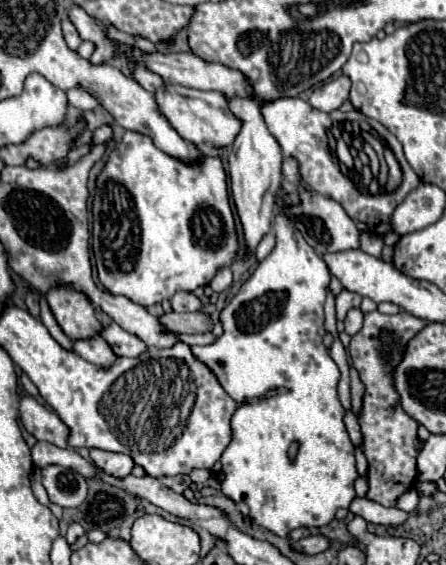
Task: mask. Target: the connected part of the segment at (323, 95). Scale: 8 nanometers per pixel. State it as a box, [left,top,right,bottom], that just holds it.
[309,75,351,111]

